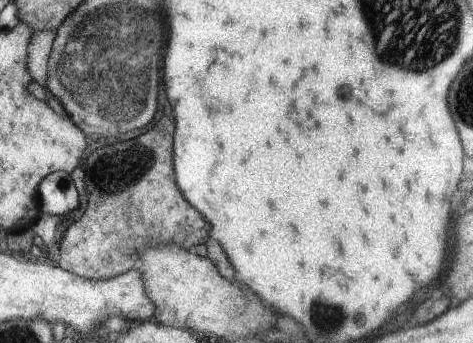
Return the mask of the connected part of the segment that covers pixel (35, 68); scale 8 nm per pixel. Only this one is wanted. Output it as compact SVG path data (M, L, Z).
M43 29L43 31L36 31L33 32L32 42L28 47L29 73L32 79L43 87L47 85L48 59L55 38L55 30Z

